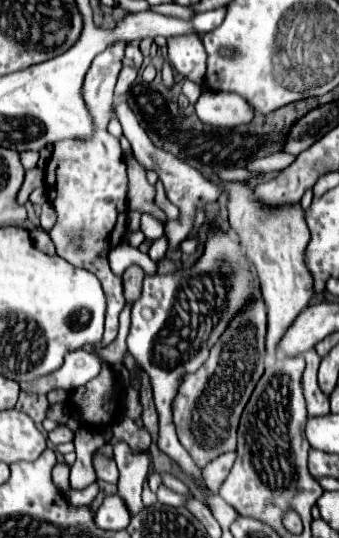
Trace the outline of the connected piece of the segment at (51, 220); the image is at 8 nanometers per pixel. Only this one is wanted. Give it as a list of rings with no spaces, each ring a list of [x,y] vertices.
[[[44,203],[42,213],[40,213],[40,225],[44,231],[50,231],[54,227],[54,223],[56,223],[56,211],[50,203]]]

